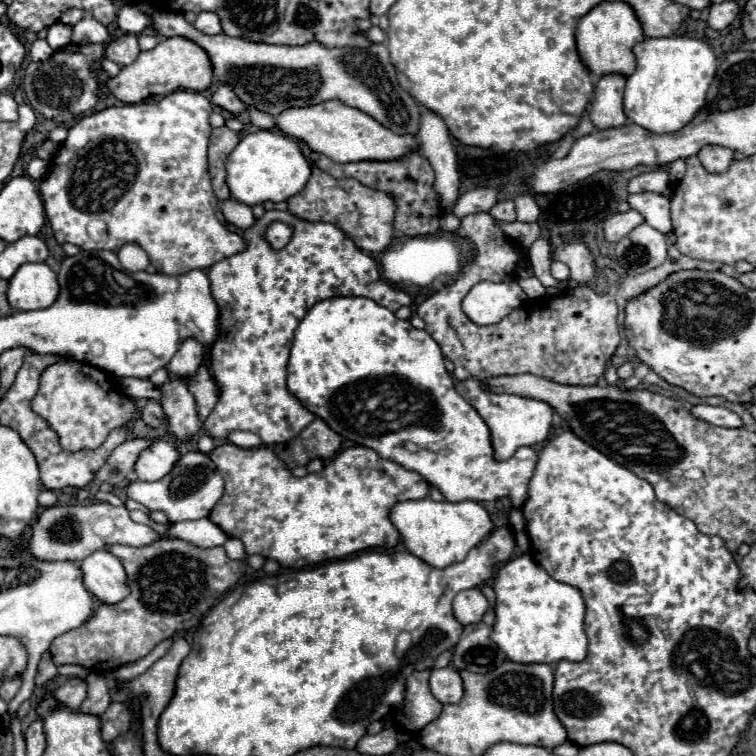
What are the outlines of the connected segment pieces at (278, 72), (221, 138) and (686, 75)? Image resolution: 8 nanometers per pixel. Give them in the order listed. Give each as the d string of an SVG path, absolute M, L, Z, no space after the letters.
M155 12L153 26L161 36L183 36L201 46L213 66L213 78L233 86L239 100L255 110L279 116L287 108L305 108L325 100L341 100L347 106L359 108L385 128L397 134L415 134L419 128L419 104L399 86L395 68L389 60L385 44L367 48L323 48L319 42L305 46L271 46L265 42L249 42L227 34L207 36L195 30L183 14Z
M227 126L213 128L209 138L209 174L213 182L215 196L223 202L229 198L229 188L225 184L225 158L239 144L239 134Z
M669 36L647 38L633 48L633 54L637 68L627 78L623 96L627 118L653 134L681 130L705 106L705 96L717 70L713 50L697 38Z

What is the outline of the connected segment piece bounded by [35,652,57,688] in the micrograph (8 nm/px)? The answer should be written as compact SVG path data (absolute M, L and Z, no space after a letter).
M45 652L43 654L43 660L39 662L39 672L35 676L35 686L41 688L41 686L45 686L55 676L57 676L57 666L51 662L51 654Z

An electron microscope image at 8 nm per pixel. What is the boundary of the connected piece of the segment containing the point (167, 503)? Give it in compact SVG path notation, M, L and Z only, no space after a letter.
M187 452L187 454L179 456L173 470L165 478L161 478L157 482L135 480L133 484L129 484L127 496L141 502L149 510L165 512L169 522L199 520L199 518L207 518L211 508L223 496L223 478L221 478L217 466L211 462L211 458L207 454Z

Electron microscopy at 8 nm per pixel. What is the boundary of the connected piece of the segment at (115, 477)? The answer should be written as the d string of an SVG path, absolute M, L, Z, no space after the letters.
M135 438L135 440L127 440L123 444L119 444L113 454L107 458L107 462L97 470L95 478L101 480L101 482L107 482L111 486L123 482L131 472L133 472L133 466L137 462L137 456L143 448L147 448L153 440L141 440L141 438Z

